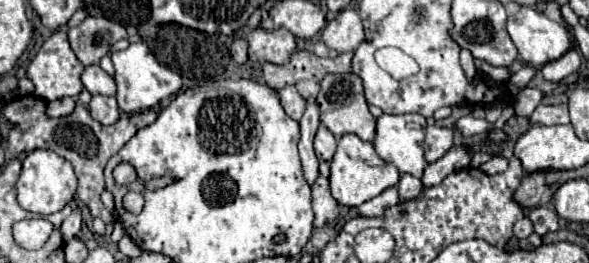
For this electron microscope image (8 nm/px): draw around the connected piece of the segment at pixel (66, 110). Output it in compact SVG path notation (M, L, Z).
M64 97L64 99L56 99L56 101L50 101L48 103L48 115L50 117L64 117L64 115L70 115L76 107L76 101L72 97Z

